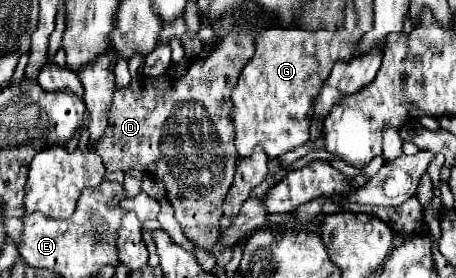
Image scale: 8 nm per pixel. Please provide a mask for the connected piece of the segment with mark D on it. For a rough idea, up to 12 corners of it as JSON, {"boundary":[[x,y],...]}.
{"boundary":[[230,32],[178,80],[114,92],[108,172],[152,172],[210,248],[236,170]]}

